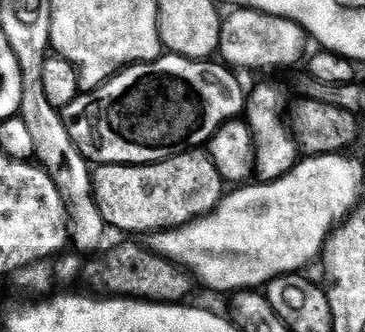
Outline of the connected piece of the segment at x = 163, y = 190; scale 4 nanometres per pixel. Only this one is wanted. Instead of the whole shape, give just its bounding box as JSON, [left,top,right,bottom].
[92,149,224,236]

